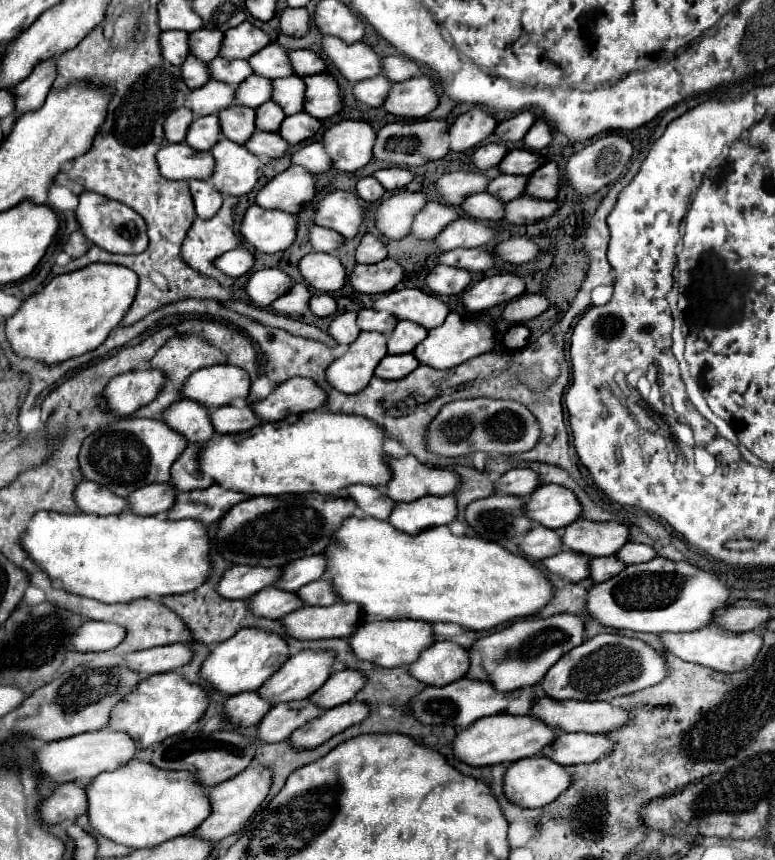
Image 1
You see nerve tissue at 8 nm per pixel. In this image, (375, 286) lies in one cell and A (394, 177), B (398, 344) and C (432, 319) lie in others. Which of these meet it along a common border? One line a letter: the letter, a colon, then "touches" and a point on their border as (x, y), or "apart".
A: apart
B: apart
C: touches (390, 290)

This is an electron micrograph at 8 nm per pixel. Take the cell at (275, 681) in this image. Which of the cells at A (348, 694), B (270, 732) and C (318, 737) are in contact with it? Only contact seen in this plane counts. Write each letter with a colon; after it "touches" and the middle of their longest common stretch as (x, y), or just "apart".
A: touches (323, 683)
B: touches (291, 700)
C: apart

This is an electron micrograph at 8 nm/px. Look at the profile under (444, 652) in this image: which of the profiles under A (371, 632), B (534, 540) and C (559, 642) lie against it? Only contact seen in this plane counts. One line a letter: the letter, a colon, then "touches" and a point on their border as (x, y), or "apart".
A: touches (421, 653)
B: apart
C: touches (469, 662)

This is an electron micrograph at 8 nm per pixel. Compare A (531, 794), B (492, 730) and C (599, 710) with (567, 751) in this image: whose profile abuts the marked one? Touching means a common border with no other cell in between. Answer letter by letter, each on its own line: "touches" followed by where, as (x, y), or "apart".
A: touches (553, 760)
B: touches (550, 744)
C: touches (581, 732)

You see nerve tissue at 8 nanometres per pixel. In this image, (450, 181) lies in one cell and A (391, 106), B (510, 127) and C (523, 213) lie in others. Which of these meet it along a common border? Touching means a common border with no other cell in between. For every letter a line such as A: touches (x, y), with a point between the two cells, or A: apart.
A: apart
B: apart
C: apart

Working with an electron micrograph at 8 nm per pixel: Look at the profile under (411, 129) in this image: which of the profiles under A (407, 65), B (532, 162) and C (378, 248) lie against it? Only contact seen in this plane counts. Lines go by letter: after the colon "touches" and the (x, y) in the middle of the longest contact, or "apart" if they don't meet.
A: apart
B: apart
C: apart

